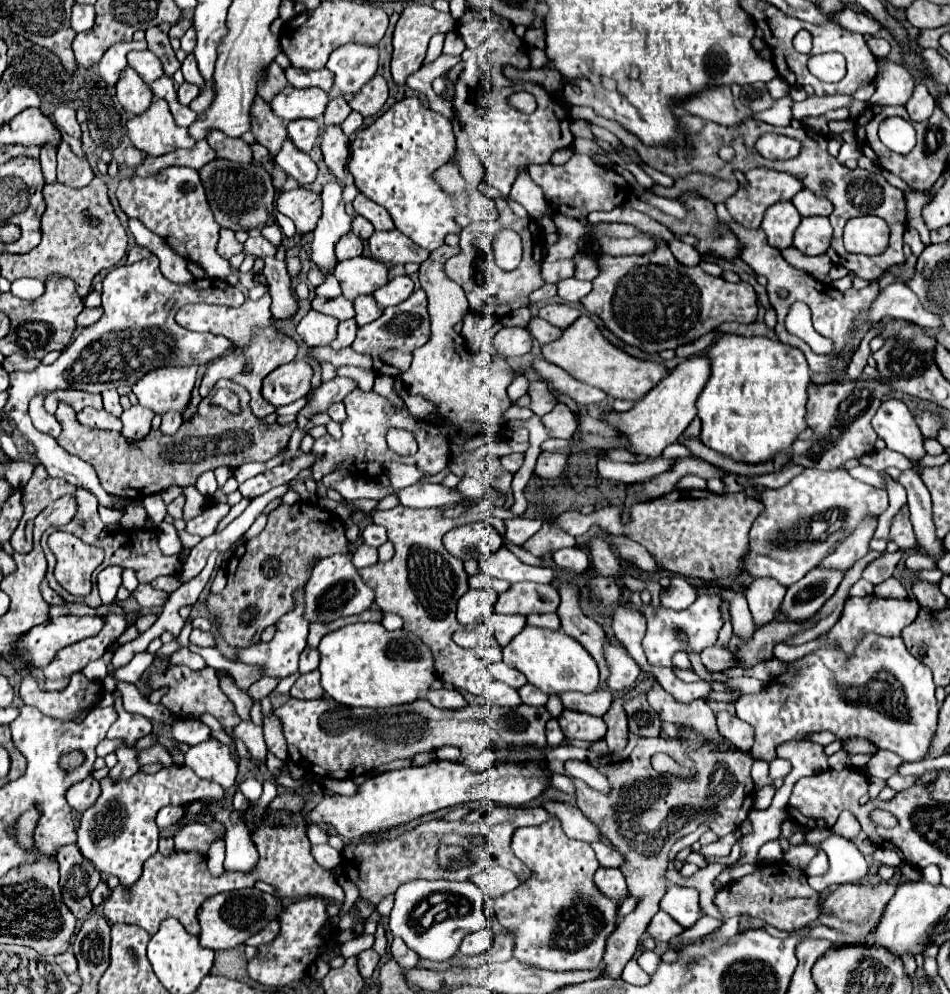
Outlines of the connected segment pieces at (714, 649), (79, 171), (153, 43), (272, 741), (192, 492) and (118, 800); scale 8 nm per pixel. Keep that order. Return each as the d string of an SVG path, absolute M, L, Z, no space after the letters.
M711 646L711 648L705 648L701 654L701 662L705 668L709 668L711 672L721 672L725 666L733 666L735 660L735 654L719 648L719 646Z
M67 142L57 148L57 182L69 188L83 188L95 178L87 160L75 156Z
M149 28L147 32L147 44L149 50L161 60L165 76L173 76L180 69L181 63L177 60L175 52L171 44L169 44L169 36L161 30L161 28Z
M271 716L271 718L265 718L265 722L263 722L263 730L265 730L265 742L267 742L267 748L269 748L269 752L273 752L273 754L275 754L279 760L287 762L285 738L283 738L281 726L277 724L275 716Z
M185 486L185 488L183 488L183 494L185 494L185 498L187 498L185 510L183 510L183 520L185 520L185 522L191 520L191 518L195 518L195 516L199 516L199 514L203 514L203 512L207 510L209 498L205 498L195 486Z
M181 764L173 766L173 770L159 770L153 776L137 772L127 782L119 782L119 784L115 784L109 778L103 778L101 780L101 796L91 806L91 810L85 810L85 814L81 818L81 826L77 828L77 848L81 850L81 854L85 854L85 858L89 858L97 866L99 872L117 876L121 880L121 886L129 890L129 886L133 886L139 880L145 858L151 858L157 852L157 840L159 840L159 830L155 826L157 810L161 810L167 804L185 806L185 804L191 804L191 802L201 800L201 798L203 800L205 798L215 798L217 802L221 802L223 796L225 796L225 790L221 786L217 786L215 782L197 778L193 774L193 770L189 770Z

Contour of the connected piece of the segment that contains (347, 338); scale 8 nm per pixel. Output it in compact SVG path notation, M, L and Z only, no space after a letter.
M355 318L339 322L337 338L331 342L331 346L333 346L335 350L339 350L339 348L345 348L345 346L351 346L351 344L353 344L353 340L355 340L355 332L357 332L357 328L359 328L359 326L357 326Z

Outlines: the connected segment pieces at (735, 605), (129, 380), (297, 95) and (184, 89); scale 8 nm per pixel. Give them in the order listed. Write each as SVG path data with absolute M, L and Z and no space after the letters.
M723 592L723 598L731 602L731 622L733 622L733 632L741 634L745 638L751 638L755 632L755 624L751 618L751 612L745 602L743 592Z
M149 256L129 266L115 266L103 280L103 316L91 326L85 326L71 344L61 352L61 356L45 366L39 364L33 372L11 372L7 402L1 410L1 416L7 418L35 448L35 456L47 468L49 476L65 478L77 488L85 488L93 492L101 506L113 508L111 496L97 482L97 474L93 466L83 462L81 458L61 450L57 440L45 432L39 432L33 426L27 406L31 398L47 390L87 390L87 392L103 392L107 388L119 388L121 382L125 386L135 386L139 378L145 374L167 368L167 366L201 366L215 362L227 350L231 350L233 342L225 336L201 334L181 328L175 322L175 314L185 304L223 304L239 308L243 304L243 292L237 286L229 286L225 280L193 280L189 286L169 282L159 270L159 258Z
M285 86L273 96L269 106L283 122L291 122L297 118L319 118L325 112L327 102L329 94L323 90Z
M183 82L183 84L179 86L179 90L177 90L179 102L181 102L183 106L189 106L189 104L197 98L197 94L199 94L199 88L193 86L193 84L189 84L189 82Z

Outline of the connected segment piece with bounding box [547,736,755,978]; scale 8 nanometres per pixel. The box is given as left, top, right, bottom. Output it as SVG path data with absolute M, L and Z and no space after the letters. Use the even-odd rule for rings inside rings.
M635 738L635 744L629 752L627 758L617 758L617 756L591 756L585 748L577 748L573 744L559 744L557 748L551 748L547 752L547 766L549 770L553 772L563 772L565 774L565 768L563 768L563 762L567 760L585 760L589 762L591 766L595 766L611 784L611 792L609 794L603 794L599 790L593 790L591 786L587 786L583 780L577 780L573 778L573 784L575 784L575 800L577 800L577 806L581 812L585 812L603 832L603 836L623 854L625 862L621 866L621 872L625 876L625 882L627 882L627 890L629 890L629 896L637 898L637 906L631 914L627 914L623 918L623 922L617 924L617 928L609 934L607 938L607 944L605 944L605 954L603 954L603 974L609 976L609 978L619 978L621 976L621 970L625 968L625 964L633 958L637 946L639 946L639 940L641 936L645 934L647 930L647 924L649 924L649 918L653 918L653 914L657 914L659 910L659 900L663 898L669 882L665 878L665 872L667 872L667 856L669 856L669 850L671 846L681 840L683 836L687 836L689 832L693 832L707 816L709 816L709 810L717 810L721 814L721 820L713 822L711 824L711 830L717 834L717 836L725 836L729 834L731 830L735 830L745 818L747 814L751 812L753 808L753 796L755 796L755 784L751 780L751 764L753 764L753 758L749 754L741 754L739 750L711 750L709 746L703 746L699 750L691 750L685 746L683 740L679 738ZM657 752L665 752L669 754L679 766L691 770L691 778L689 780L683 780L683 778L673 778L673 776L661 776L657 778L657 772L653 770L651 766L651 756L657 754Z

